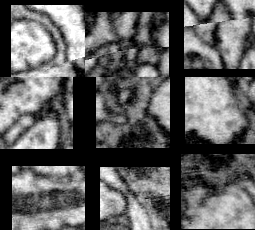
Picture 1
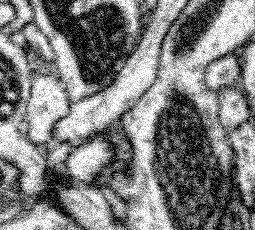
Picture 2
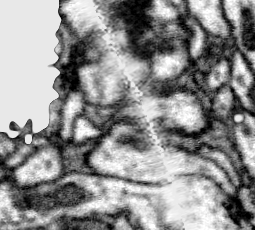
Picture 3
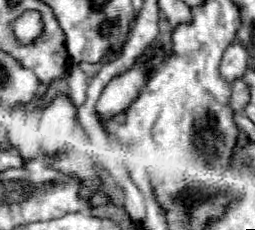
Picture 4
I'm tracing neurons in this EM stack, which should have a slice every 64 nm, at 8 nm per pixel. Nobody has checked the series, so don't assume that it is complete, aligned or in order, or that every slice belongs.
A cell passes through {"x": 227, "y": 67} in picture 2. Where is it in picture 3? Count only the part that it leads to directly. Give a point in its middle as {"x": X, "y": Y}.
{"x": 218, "y": 76}

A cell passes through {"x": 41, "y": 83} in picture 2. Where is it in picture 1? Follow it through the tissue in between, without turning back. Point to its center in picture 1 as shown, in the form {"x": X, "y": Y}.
{"x": 41, "y": 141}

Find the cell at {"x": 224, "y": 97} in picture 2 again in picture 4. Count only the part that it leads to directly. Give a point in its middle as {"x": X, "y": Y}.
{"x": 240, "y": 89}

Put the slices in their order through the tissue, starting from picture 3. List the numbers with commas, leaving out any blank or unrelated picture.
3, 1, 4, 2

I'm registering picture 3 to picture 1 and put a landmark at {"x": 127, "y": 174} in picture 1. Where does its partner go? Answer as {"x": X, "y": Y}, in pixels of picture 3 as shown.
{"x": 107, "y": 168}

